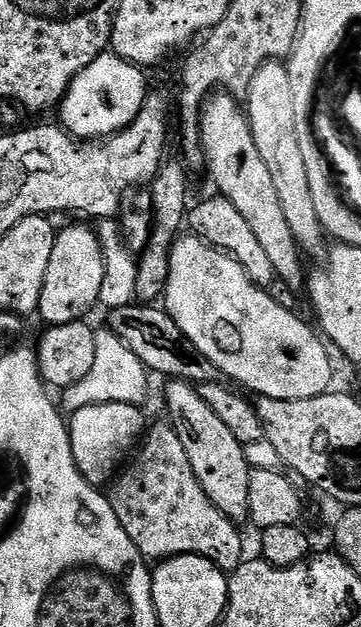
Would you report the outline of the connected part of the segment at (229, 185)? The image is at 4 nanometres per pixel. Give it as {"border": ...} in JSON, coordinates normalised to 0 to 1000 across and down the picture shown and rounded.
{"border":[[[596,148],[582,153],[565,163],[557,172],[557,188],[551,191],[551,206],[557,211],[557,241],[568,249],[568,260],[573,254],[573,273],[584,278],[584,285],[596,290],[593,303],[604,309],[618,311],[634,321],[645,321],[645,327],[654,333],[668,338],[668,346],[679,346],[679,352],[701,365],[701,373],[712,378],[715,388],[723,391],[723,399],[745,408],[745,418],[753,419],[756,429],[762,431],[765,445],[789,448],[789,455],[801,455],[801,461],[812,466],[828,467],[842,463],[845,458],[845,431],[839,432],[839,416],[828,410],[834,408],[834,396],[825,384],[812,378],[812,365],[801,365],[801,352],[789,352],[789,338],[778,333],[778,319],[767,314],[767,301],[756,295],[756,281],[748,279],[742,266],[734,263],[734,257],[723,257],[723,244],[712,244],[712,231],[701,225],[701,212],[695,211],[695,196],[684,191],[684,179],[668,169],[665,159],[662,164],[648,150],[640,148]]]}

